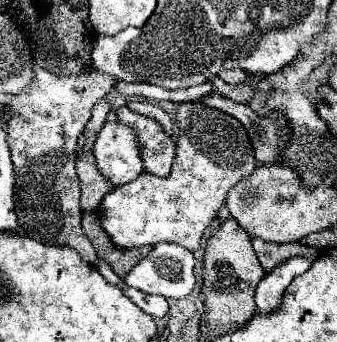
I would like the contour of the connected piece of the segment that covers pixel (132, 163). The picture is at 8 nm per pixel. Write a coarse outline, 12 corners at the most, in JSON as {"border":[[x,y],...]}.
{"border":[[107,122],[93,146],[97,170],[123,186],[143,172],[129,126]]}

